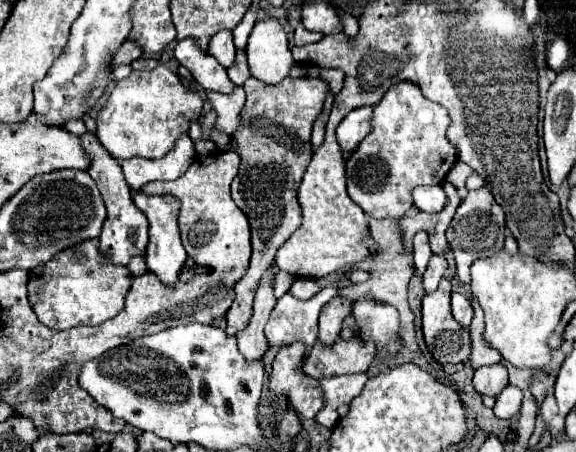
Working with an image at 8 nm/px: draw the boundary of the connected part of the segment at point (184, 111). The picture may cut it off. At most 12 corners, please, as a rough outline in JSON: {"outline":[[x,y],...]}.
{"outline":[[166,66],[118,80],[98,114],[116,158],[164,158],[202,98]]}

